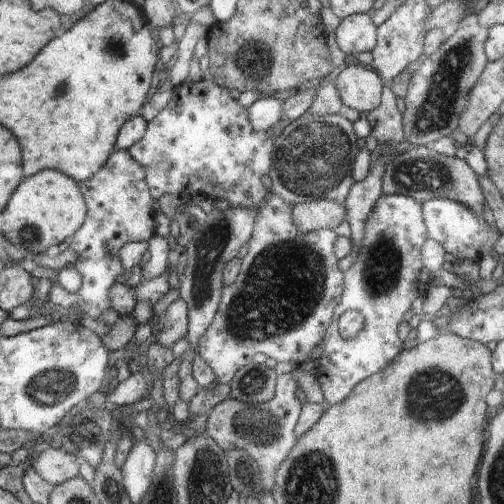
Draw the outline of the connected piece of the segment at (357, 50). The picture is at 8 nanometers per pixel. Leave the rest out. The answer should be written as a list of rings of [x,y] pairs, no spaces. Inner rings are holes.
[[[358,13],[341,19],[333,33],[340,50],[355,57],[362,52],[371,52],[377,41],[377,26],[369,13]]]

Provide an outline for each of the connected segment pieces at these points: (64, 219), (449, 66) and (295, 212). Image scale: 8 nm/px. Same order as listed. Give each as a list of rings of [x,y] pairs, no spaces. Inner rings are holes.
[[[43,170],[24,178],[16,188],[6,210],[2,212],[2,232],[12,244],[32,254],[45,253],[50,246],[59,245],[79,230],[87,220],[87,201],[80,192],[79,183],[63,172]]]
[[[468,15],[455,34],[444,39],[434,54],[428,55],[413,72],[405,96],[404,112],[404,132],[410,147],[430,147],[428,142],[458,131],[460,114],[468,104],[470,90],[489,61],[484,54],[484,40],[487,38],[488,29],[480,26],[475,17]]]
[[[320,199],[292,205],[292,220],[304,233],[325,227],[335,229],[346,217],[347,209],[342,202]]]

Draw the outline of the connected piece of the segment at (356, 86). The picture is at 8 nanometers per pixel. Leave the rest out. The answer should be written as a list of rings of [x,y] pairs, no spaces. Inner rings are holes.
[[[343,66],[331,79],[342,98],[342,104],[358,112],[370,112],[380,106],[384,84],[375,70],[364,66]]]

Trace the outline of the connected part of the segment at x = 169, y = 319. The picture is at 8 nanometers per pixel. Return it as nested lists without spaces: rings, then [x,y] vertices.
[[[182,298],[172,302],[161,321],[161,330],[156,334],[156,342],[171,348],[177,340],[187,336],[188,306]]]

